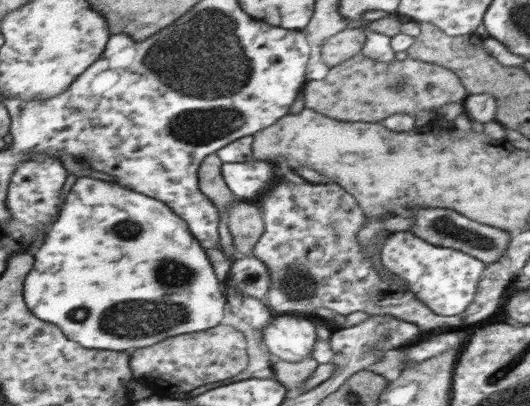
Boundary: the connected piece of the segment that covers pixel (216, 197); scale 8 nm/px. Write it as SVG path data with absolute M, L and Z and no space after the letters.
M217 153L209 154L199 168L201 192L219 208L223 216L227 206L233 202L234 194L227 188L227 183L222 175L224 163Z

